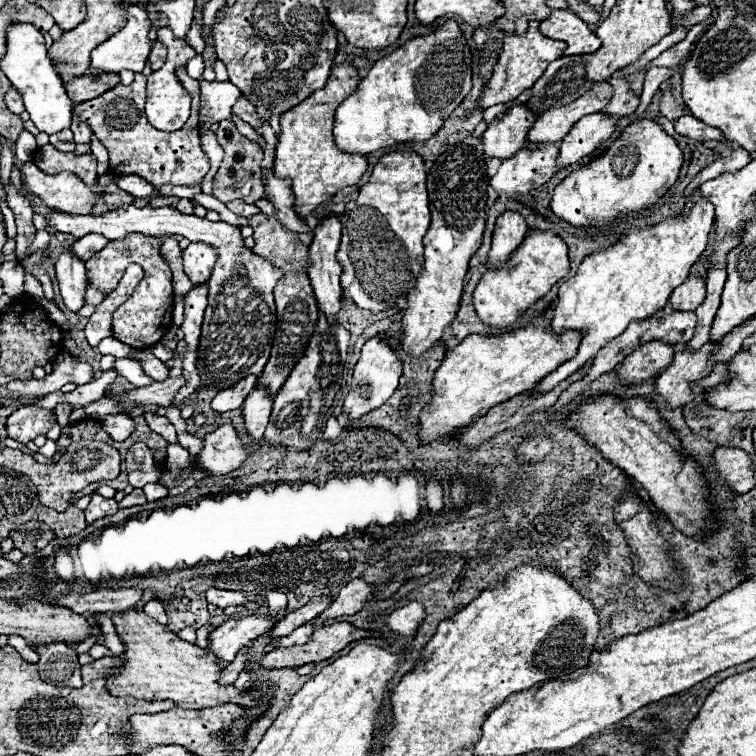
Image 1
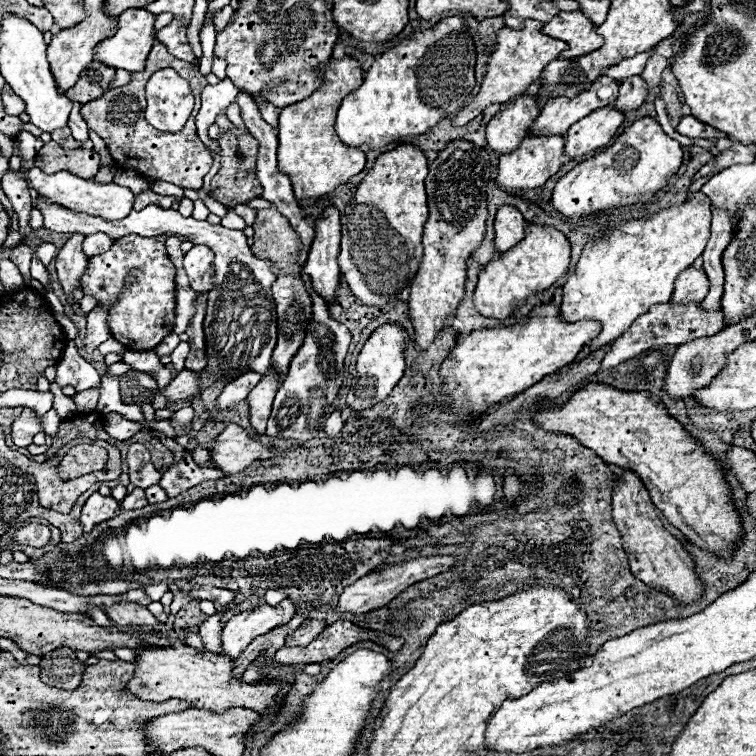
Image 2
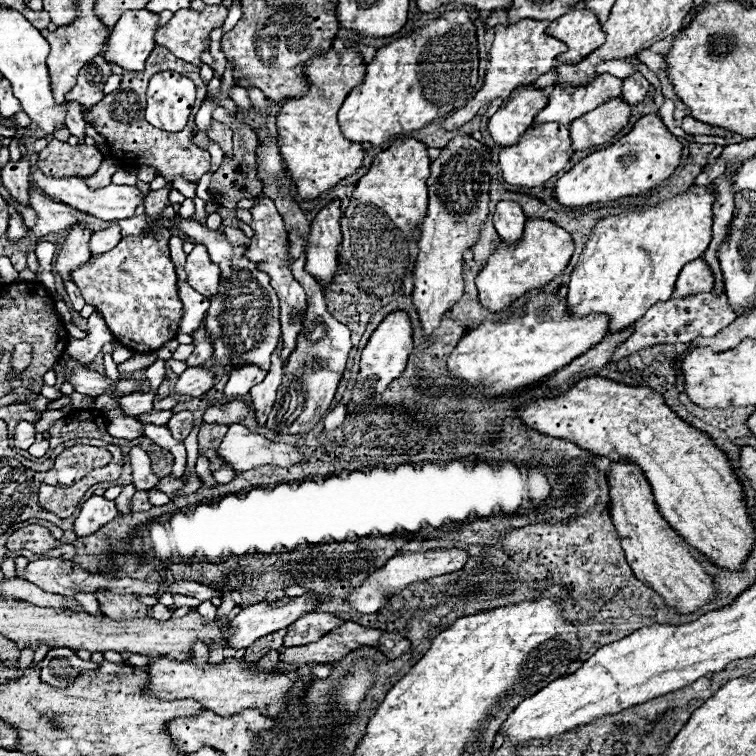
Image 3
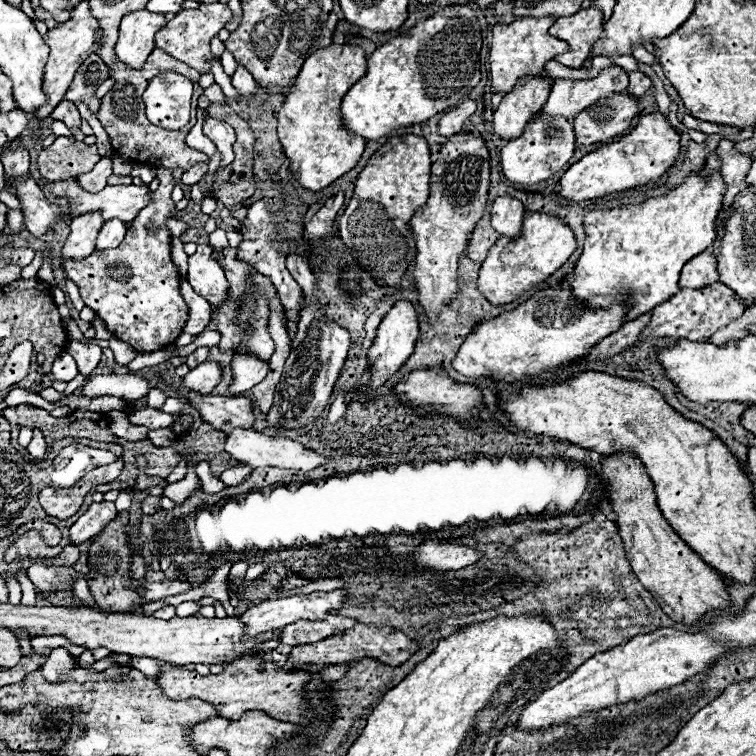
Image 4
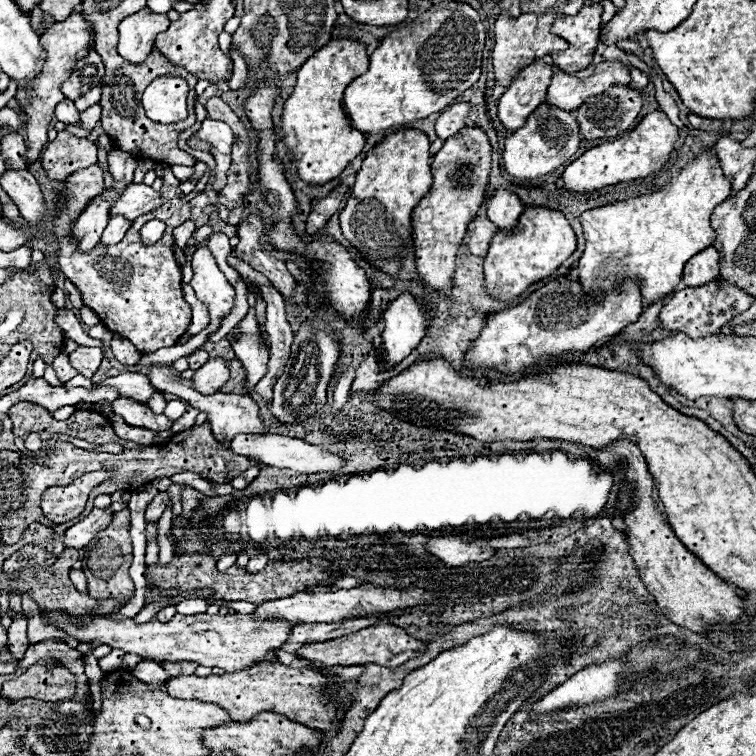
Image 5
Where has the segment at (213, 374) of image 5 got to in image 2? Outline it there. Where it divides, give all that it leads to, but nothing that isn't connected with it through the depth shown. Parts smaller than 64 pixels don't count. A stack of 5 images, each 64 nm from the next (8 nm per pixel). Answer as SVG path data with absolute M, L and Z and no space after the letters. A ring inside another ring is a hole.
M182 370L162 392L162 396L168 398L168 402L176 402L176 400L184 400L184 398L192 398L198 396L202 390L202 382L198 372L192 370Z

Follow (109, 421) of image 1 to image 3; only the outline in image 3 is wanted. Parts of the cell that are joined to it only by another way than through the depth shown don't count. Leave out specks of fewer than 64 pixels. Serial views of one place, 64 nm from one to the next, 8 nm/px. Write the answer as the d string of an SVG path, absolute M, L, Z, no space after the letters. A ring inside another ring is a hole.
M110 410L108 412L108 432L114 438L124 438L124 440L134 440L144 434L144 426L132 418L122 414L120 410Z

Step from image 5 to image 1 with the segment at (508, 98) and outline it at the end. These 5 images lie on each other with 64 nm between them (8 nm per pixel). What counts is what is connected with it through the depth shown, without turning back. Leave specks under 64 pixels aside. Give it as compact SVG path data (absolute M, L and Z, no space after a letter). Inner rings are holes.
M514 102L500 118L492 120L484 132L484 154L492 158L510 158L516 154L524 144L528 130L536 122L536 114L524 104Z

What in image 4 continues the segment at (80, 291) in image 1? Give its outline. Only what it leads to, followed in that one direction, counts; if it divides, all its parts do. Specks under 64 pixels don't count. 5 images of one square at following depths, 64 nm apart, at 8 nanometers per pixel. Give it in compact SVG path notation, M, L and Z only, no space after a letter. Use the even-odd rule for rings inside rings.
M86 212L84 216L76 216L70 222L70 236L62 250L62 260L72 258L80 260L90 256L96 250L96 236L104 226L104 218L100 212Z

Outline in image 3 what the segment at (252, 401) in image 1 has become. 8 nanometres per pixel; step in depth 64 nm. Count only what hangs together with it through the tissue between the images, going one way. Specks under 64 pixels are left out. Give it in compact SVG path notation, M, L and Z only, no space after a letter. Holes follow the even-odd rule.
M280 340L278 348L272 354L272 366L268 370L268 376L260 384L252 386L252 390L250 390L252 404L256 408L256 420L258 420L260 426L266 424L266 418L268 418L268 414L272 410L272 404L274 404L276 390L278 390L280 380L282 380L282 366L284 364L280 360L280 352L282 352L282 340Z

